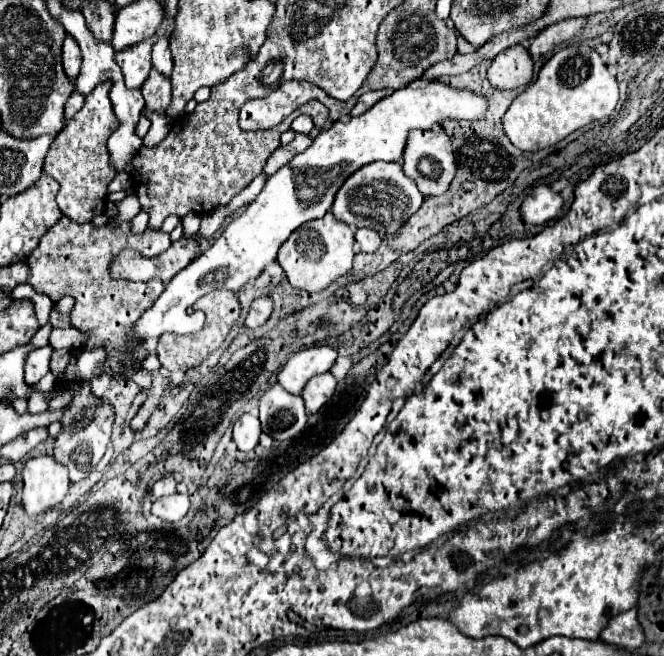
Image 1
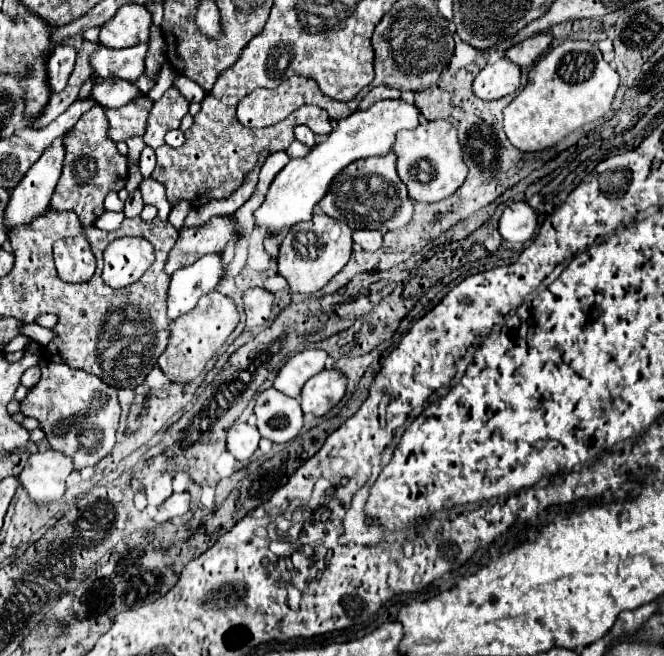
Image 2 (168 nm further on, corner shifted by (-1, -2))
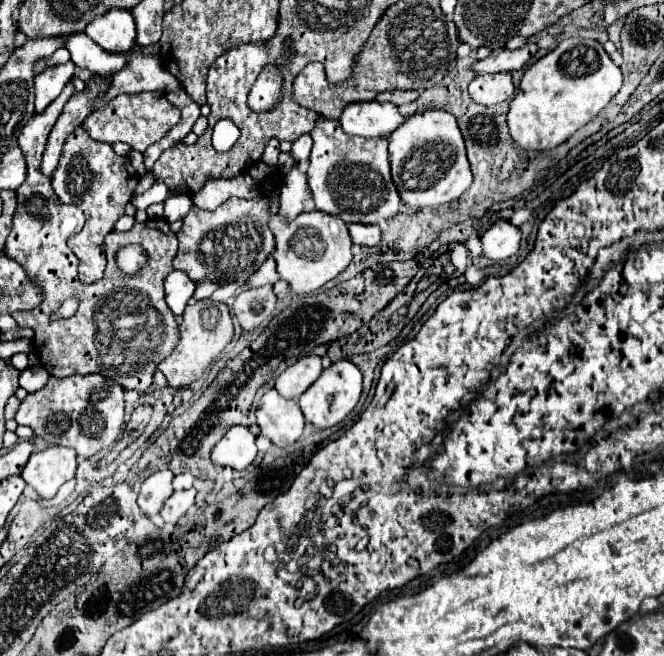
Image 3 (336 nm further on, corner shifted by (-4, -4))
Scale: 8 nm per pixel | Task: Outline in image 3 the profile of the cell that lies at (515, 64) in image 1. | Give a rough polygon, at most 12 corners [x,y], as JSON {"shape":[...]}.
{"shape":[[510,72],[480,74],[470,86],[474,102],[494,106],[514,98]]}

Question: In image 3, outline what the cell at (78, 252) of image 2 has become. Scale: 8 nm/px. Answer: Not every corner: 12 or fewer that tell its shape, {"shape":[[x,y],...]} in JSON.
{"shape":[[78,126],[52,188],[84,228],[68,240],[78,278],[102,278],[104,236],[138,184],[126,156]]}

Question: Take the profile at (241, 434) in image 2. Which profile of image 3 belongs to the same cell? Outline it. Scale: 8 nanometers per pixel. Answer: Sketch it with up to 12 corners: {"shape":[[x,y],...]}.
{"shape":[[232,426],[214,446],[212,460],[234,470],[256,458],[256,436]]}

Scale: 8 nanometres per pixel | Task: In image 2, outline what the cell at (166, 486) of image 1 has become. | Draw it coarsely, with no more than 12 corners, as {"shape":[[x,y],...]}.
{"shape":[[165,472],[145,486],[149,506],[159,506],[173,492]]}

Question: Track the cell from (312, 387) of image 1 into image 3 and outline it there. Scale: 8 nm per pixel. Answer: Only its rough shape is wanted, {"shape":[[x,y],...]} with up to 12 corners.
{"shape":[[334,362],[302,394],[306,422],[330,428],[358,404],[363,376]]}

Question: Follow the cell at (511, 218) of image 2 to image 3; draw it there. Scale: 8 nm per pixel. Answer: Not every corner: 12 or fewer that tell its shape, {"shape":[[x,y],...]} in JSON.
{"shape":[[498,220],[480,236],[482,256],[506,260],[518,252],[522,230]]}

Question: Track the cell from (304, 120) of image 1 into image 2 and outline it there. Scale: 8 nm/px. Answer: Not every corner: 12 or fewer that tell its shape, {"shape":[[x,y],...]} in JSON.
{"shape":[[305,126],[295,128],[295,138],[307,144],[309,148],[315,146],[313,134]]}

